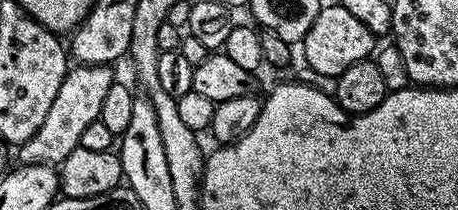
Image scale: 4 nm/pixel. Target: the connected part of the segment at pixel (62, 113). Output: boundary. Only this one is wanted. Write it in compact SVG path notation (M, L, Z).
M77 64L70 67L63 78L63 86L59 86L59 94L55 94L55 102L51 102L51 110L43 121L43 126L35 130L28 142L20 145L21 164L57 166L67 158L67 154L71 154L71 150L80 148L79 138L84 128L101 118L103 98L115 82L113 70L107 64Z

